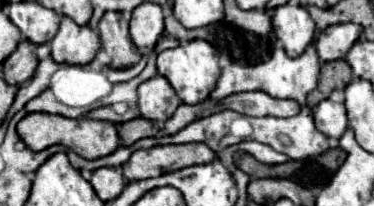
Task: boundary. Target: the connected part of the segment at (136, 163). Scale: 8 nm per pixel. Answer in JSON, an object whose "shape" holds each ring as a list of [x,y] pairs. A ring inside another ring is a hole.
{"shape":[[[186,143],[186,145],[158,145],[152,149],[134,151],[128,163],[124,163],[124,177],[128,181],[158,177],[162,173],[170,173],[176,169],[184,169],[190,165],[210,163],[214,159],[214,151],[204,143]]]}

